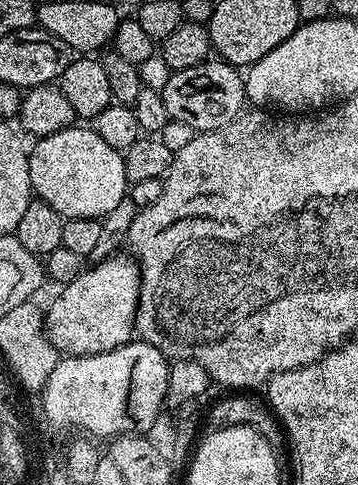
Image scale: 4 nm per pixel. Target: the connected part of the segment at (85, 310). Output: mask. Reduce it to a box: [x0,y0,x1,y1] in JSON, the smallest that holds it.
[44,252,140,355]

